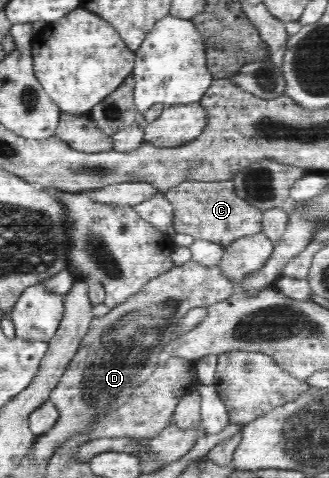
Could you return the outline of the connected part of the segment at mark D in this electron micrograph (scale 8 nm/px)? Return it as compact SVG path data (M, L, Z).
M189 260L187 263L175 266L167 273L148 281L139 293L132 295L128 300L109 309L104 317L97 317L91 322L89 331L77 353L71 359L69 366L62 373L61 380L49 395L48 400L57 408L59 421L45 431L43 435L37 436L31 449L30 458L33 456L38 462L53 457L60 445L75 434L88 432L91 426L106 413L120 408L127 400L131 399L133 391L139 385L151 377L153 370L163 362L165 345L169 345L175 339L174 331L185 314L195 308L208 307L218 301L225 301L237 291L235 282L225 278L223 270L217 266L203 266Z

